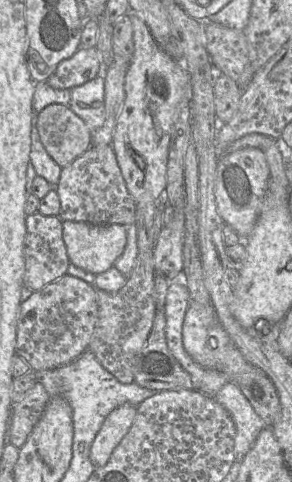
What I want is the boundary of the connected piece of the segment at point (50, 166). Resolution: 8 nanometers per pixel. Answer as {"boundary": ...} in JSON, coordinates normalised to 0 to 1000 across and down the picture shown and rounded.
{"boundary":[[[113,230],[106,268],[103,336],[130,365],[147,367],[178,386],[202,378],[212,346],[205,346],[154,311],[123,266],[127,237]]]}

